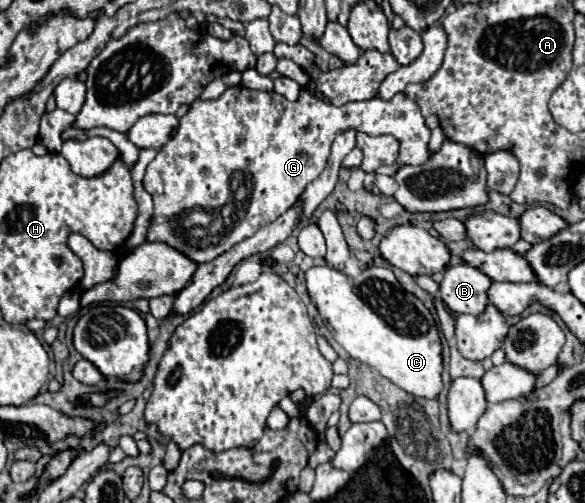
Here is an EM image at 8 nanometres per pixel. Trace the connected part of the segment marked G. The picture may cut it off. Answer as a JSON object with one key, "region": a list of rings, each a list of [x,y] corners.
{"region":[[[237,84],[227,88],[217,100],[191,102],[187,114],[179,122],[179,130],[157,152],[143,178],[143,186],[155,202],[155,214],[147,240],[167,242],[197,264],[211,262],[291,208],[303,194],[303,188],[307,188],[307,184],[323,172],[335,136],[347,128],[355,128],[369,136],[395,136],[399,140],[399,164],[415,166],[425,164],[429,158],[427,144],[431,130],[425,126],[425,118],[415,100],[405,94],[395,94],[391,100],[373,98],[367,102],[333,106],[329,100],[305,90],[297,102],[289,102],[285,96],[275,92],[249,90]]]}

